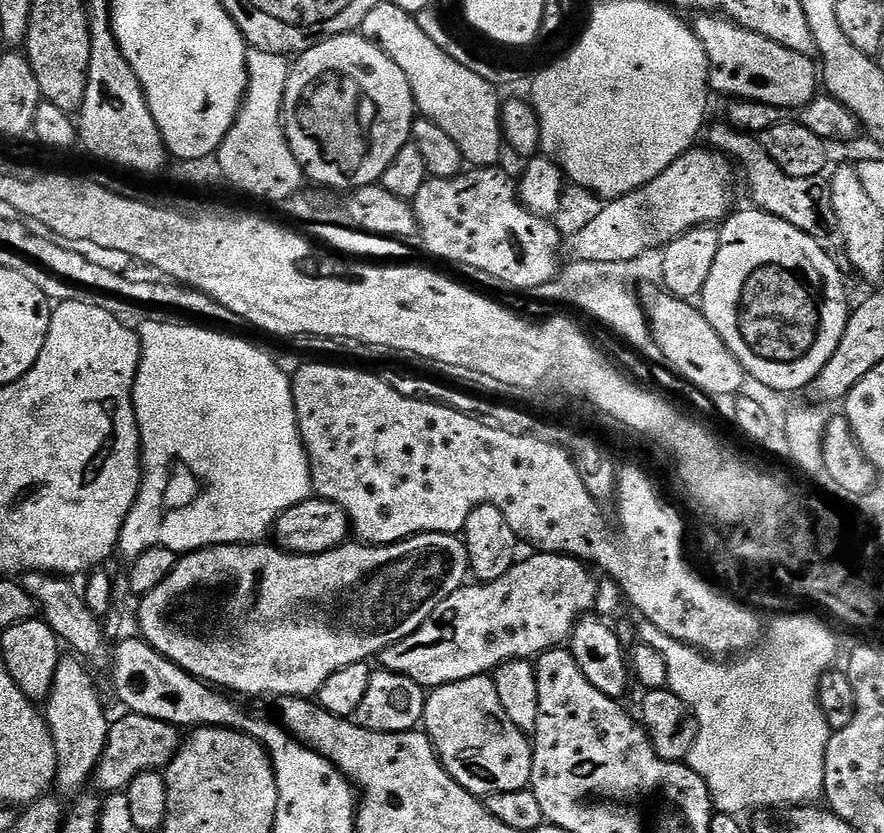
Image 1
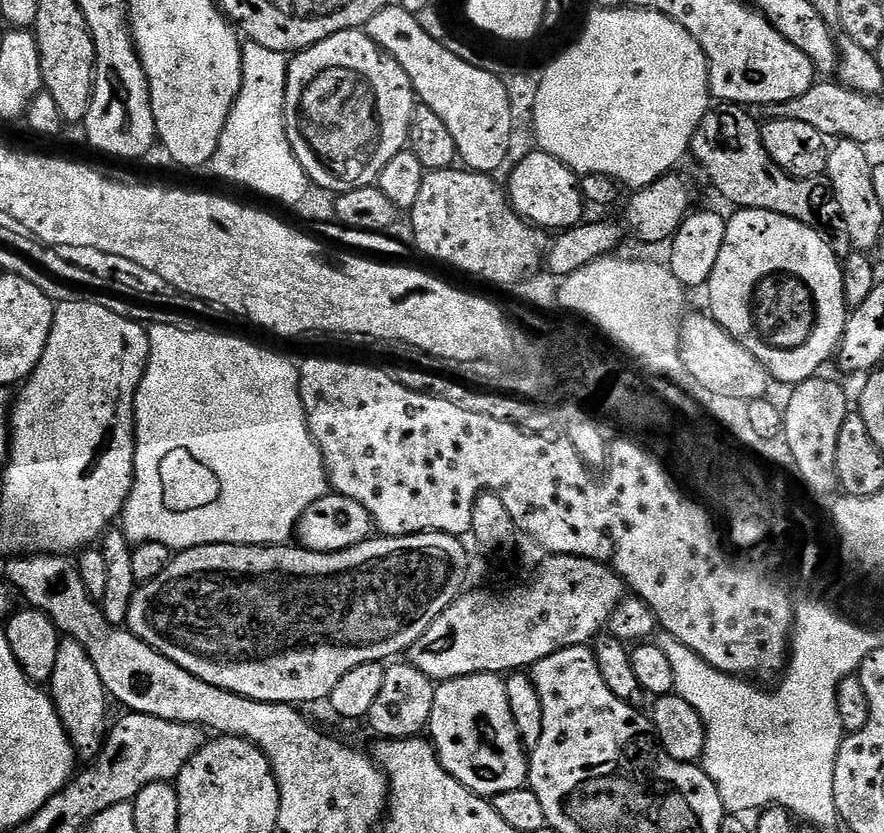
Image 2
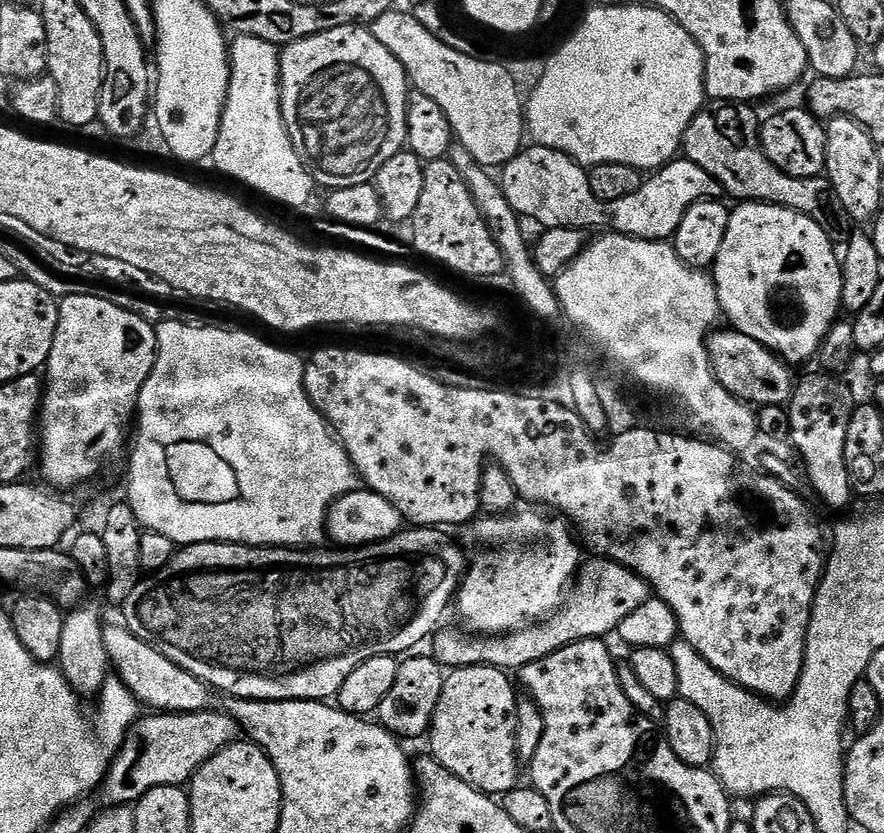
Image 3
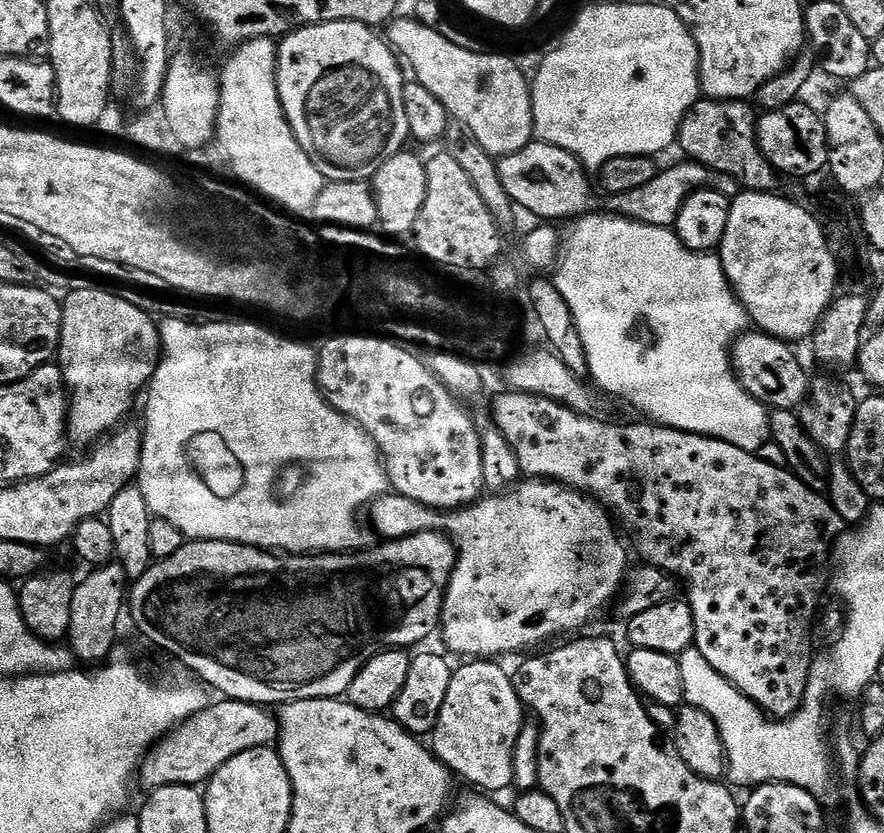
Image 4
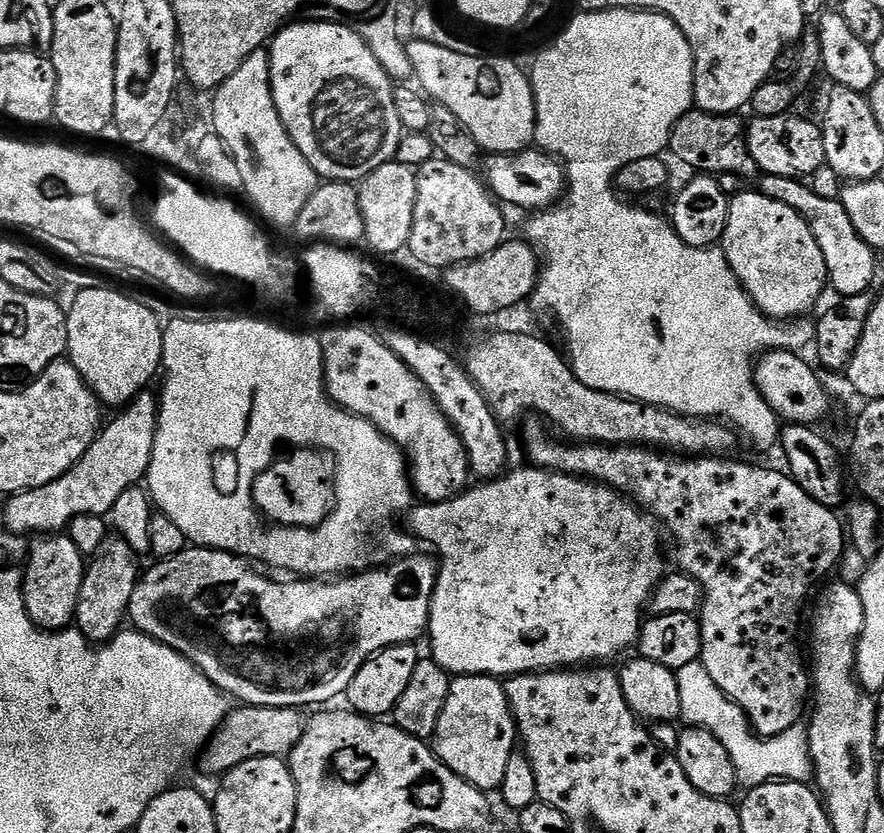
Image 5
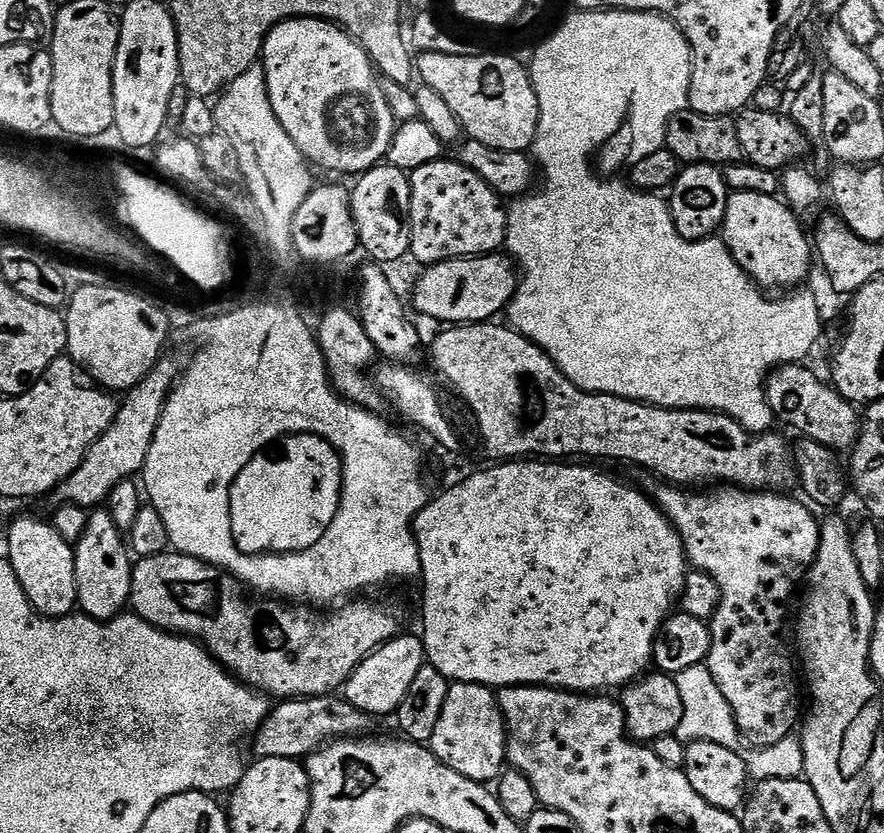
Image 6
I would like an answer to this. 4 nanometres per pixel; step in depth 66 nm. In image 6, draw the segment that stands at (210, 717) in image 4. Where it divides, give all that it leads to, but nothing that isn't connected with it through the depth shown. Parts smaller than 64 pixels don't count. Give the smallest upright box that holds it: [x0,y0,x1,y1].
[255,694,370,760]

